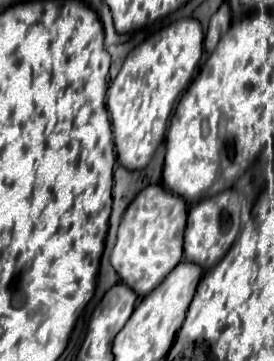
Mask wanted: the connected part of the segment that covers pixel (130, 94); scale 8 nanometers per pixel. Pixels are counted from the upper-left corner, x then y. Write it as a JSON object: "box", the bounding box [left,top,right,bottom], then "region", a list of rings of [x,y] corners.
{"box":[106,18,204,170],"region":[[[182,18],[174,24],[170,24],[168,28],[162,28],[160,32],[156,32],[154,36],[144,40],[140,46],[136,46],[124,60],[122,70],[116,76],[116,80],[110,82],[108,94],[106,94],[106,108],[108,108],[110,120],[112,120],[118,162],[126,170],[144,170],[150,164],[150,160],[154,158],[158,146],[166,138],[168,120],[170,120],[170,114],[172,114],[176,102],[180,100],[182,92],[188,88],[188,84],[196,76],[196,70],[198,70],[198,64],[202,58],[202,50],[204,50],[202,24],[196,18]]]}

